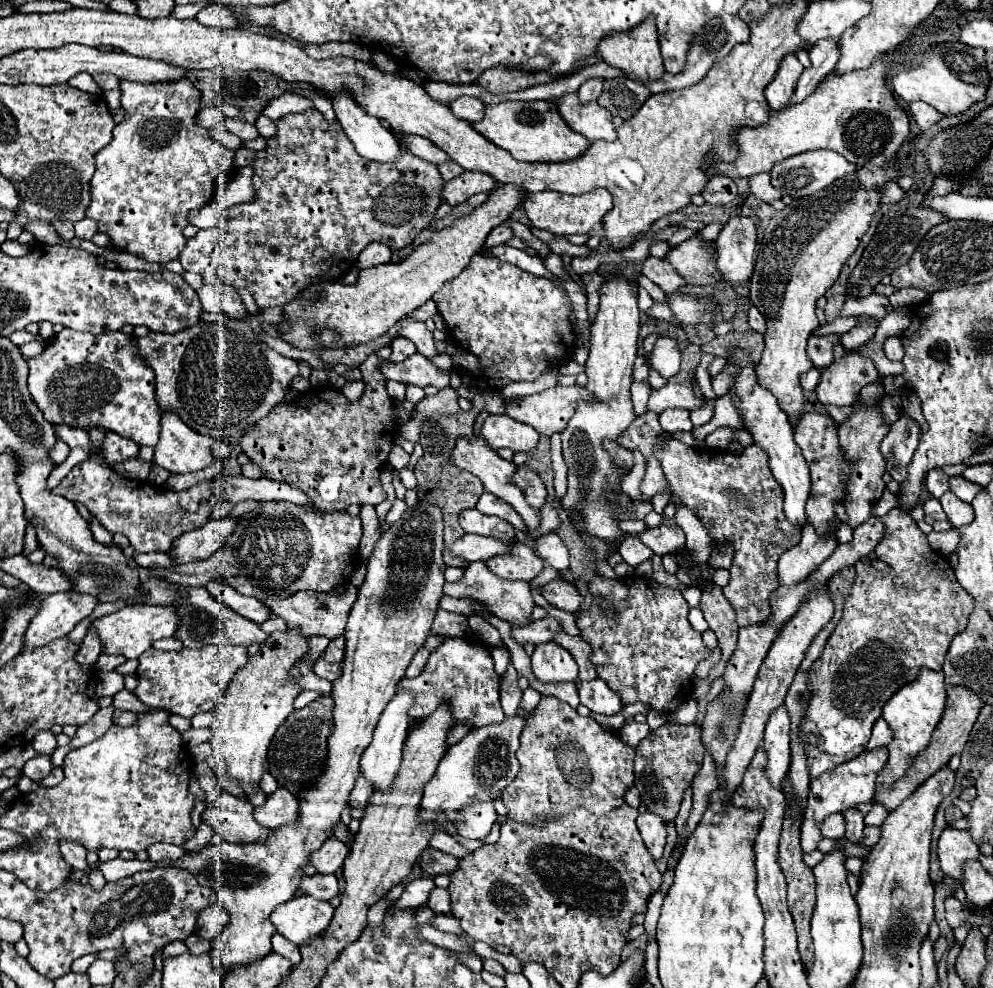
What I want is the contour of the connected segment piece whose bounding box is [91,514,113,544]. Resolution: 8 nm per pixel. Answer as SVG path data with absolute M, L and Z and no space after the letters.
M91 514L91 532L93 532L93 536L95 536L97 542L101 542L101 544L113 544L113 540L111 540L113 534L109 534L109 530L101 528L101 524L95 522L93 514Z

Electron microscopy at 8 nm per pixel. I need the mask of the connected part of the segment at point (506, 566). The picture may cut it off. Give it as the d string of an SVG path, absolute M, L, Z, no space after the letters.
M517 542L509 554L487 560L487 566L501 578L525 582L531 582L543 570L541 558L535 556L535 552L521 542Z

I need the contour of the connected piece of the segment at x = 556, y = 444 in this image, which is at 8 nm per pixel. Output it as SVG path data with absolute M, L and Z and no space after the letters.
M554 433L550 437L550 453L554 470L554 488L558 499L567 491L567 467L562 455L561 434Z

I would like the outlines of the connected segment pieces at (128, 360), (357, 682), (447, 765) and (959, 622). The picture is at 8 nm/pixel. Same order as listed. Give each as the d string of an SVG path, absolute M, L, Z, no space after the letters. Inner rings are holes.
M63 328L55 334L37 358L27 360L27 386L45 420L55 426L57 422L65 422L67 426L77 426L81 430L103 426L105 430L131 438L139 446L155 446L161 430L161 410L157 406L153 370L149 368L149 362L137 354L133 342L135 336L121 330L89 334ZM81 414L85 414L85 418L81 418Z
M419 502L413 508L407 508L405 514L387 530L383 532L381 540L375 546L367 562L367 576L359 588L357 602L351 608L349 622L345 628L345 660L343 660L343 676L333 682L335 710L333 710L333 732L329 736L329 756L327 768L321 778L313 784L313 788L299 794L299 820L291 826L281 826L273 830L269 842L265 844L229 844L219 842L215 846L205 848L193 856L185 854L175 862L159 862L161 866L175 866L189 870L197 882L203 886L211 886L219 894L219 902L229 912L229 926L221 932L221 936L213 942L213 966L221 972L235 970L239 966L247 966L257 958L265 958L271 952L271 936L277 932L273 922L269 920L271 912L293 898L299 880L303 876L303 868L309 864L309 854L317 850L325 840L325 832L339 822L343 808L349 804L349 792L353 790L355 778L359 774L359 760L363 750L369 746L373 730L379 722L381 710L385 710L387 702L393 698L399 680L405 676L405 670L415 656L415 652L423 646L433 616L437 612L437 604L443 592L443 518L437 506Z
M515 712L513 716L505 716L501 724L489 724L471 730L461 742L453 744L447 754L441 758L437 774L433 782L425 786L425 794L421 800L421 818L433 820L443 826L449 834L455 834L455 828L449 826L449 820L459 820L457 814L463 806L479 802L479 800L493 800L501 798L503 788L515 778L519 772L519 762L515 752L519 748L519 734L525 728L525 718Z
M893 508L883 516L883 522L887 530L881 544L875 548L875 554L891 566L891 572L879 572L871 566L855 566L857 576L851 594L845 600L843 618L829 636L821 658L809 670L811 702L807 716L801 722L801 738L807 742L811 778L821 776L825 770L847 762L865 750L871 728L881 716L885 702L901 686L913 682L923 668L941 670L951 640L965 630L969 614L973 612L973 598L957 584L947 558L929 546L927 536L911 516Z

